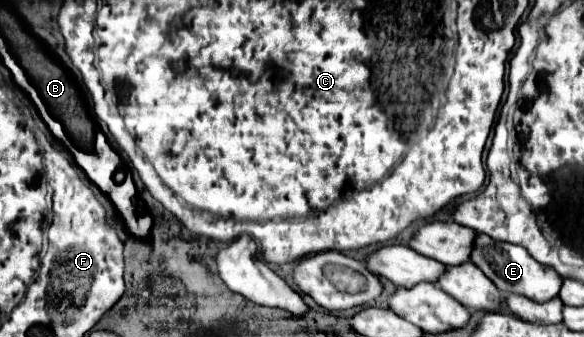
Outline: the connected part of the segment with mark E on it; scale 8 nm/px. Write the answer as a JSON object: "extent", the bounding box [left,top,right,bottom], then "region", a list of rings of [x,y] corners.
{"extent":[471,233,561,301],"region":[[[475,233],[471,263],[477,265],[497,285],[501,293],[521,293],[535,301],[549,301],[551,297],[557,297],[561,289],[561,275],[557,275],[551,267],[533,261],[533,257],[529,257],[529,253],[523,247],[513,243],[493,241],[485,233]]]}

